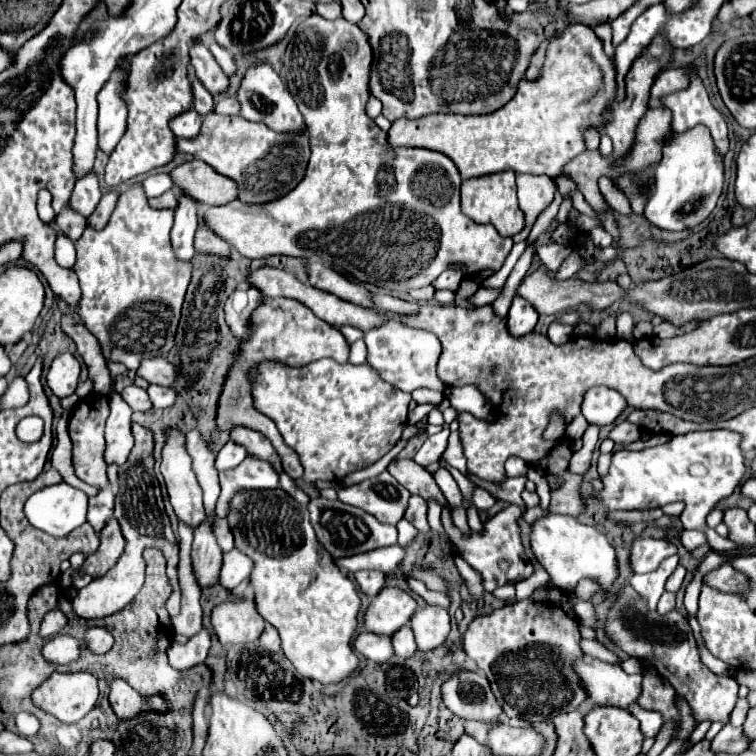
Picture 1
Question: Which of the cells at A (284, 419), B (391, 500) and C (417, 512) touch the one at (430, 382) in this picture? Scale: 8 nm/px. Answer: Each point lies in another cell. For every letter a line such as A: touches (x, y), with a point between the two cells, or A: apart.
A: touches (387, 382)
B: apart
C: apart

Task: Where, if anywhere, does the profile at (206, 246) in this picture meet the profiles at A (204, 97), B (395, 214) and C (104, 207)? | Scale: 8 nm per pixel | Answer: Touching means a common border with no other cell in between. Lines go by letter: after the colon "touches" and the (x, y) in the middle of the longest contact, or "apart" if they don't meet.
A: apart
B: touches (216, 233)
C: apart

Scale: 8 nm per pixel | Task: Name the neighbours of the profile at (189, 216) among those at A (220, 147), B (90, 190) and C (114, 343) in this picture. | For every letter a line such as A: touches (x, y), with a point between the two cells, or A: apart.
A: apart
B: apart
C: touches (172, 243)

